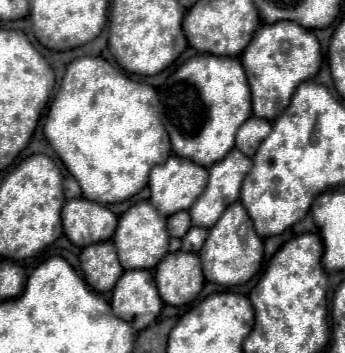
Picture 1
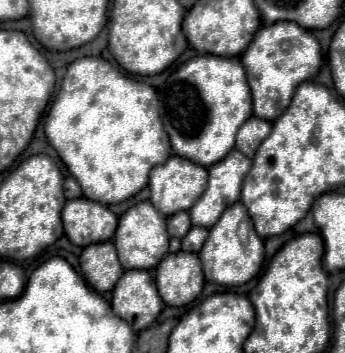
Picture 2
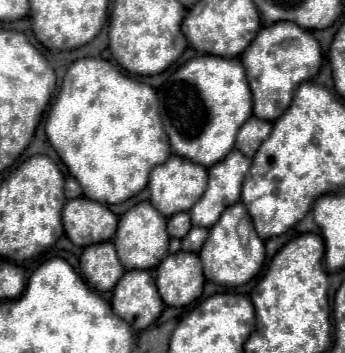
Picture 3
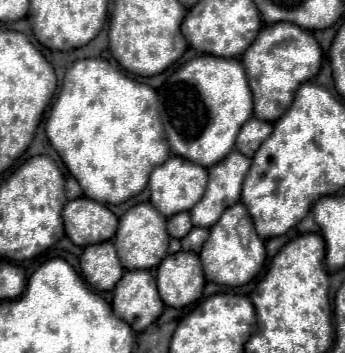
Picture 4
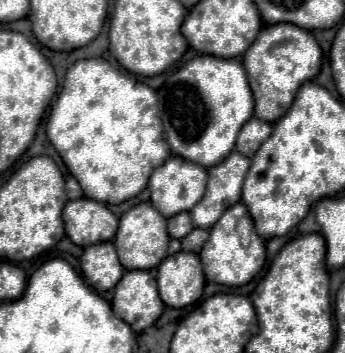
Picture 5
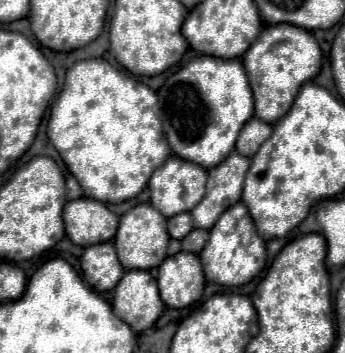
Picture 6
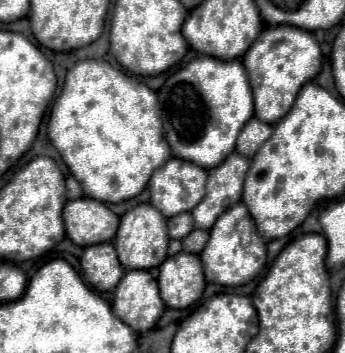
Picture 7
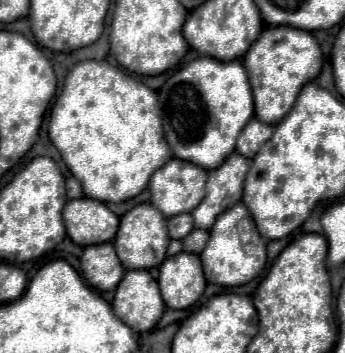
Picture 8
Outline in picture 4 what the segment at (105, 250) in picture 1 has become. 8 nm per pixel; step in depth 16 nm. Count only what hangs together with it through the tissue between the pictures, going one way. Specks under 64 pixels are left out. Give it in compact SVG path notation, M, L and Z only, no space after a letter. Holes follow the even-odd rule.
M100 242L84 248L80 256L80 268L86 282L96 292L106 292L116 286L124 268L116 256L116 248L112 242Z

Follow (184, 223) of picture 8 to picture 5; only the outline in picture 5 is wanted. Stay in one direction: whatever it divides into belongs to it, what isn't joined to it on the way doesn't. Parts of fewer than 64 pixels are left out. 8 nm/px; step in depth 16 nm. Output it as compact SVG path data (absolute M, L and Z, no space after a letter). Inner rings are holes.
M182 212L182 214L176 214L176 216L168 218L168 234L172 238L184 238L192 228L194 226L192 226L192 220L190 220L188 212Z

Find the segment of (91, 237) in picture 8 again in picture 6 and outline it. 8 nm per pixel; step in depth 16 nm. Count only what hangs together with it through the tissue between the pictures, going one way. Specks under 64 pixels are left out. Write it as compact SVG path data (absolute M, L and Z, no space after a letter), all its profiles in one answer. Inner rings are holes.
M92 198L68 200L62 218L68 238L78 246L108 242L118 228L118 216Z

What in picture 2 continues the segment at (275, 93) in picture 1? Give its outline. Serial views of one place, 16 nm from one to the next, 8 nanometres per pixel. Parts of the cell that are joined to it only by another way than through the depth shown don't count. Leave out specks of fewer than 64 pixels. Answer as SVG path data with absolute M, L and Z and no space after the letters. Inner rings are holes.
M276 22L270 26L262 26L256 32L252 44L242 54L242 64L254 100L254 116L260 116L268 122L274 122L278 116L282 116L284 108L288 108L294 96L294 90L302 82L312 80L318 74L320 62L320 44L310 30L300 28L292 22Z

